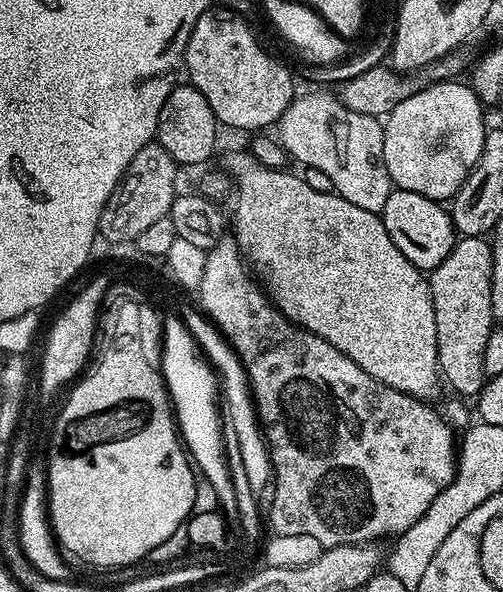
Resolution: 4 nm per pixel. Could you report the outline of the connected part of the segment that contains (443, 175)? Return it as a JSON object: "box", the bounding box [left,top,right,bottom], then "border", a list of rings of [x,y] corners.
{"box":[384,82,485,201],"border":[[[460,82],[429,83],[402,100],[386,117],[384,160],[393,188],[448,201],[474,169],[484,144],[485,108],[471,86]]]}

